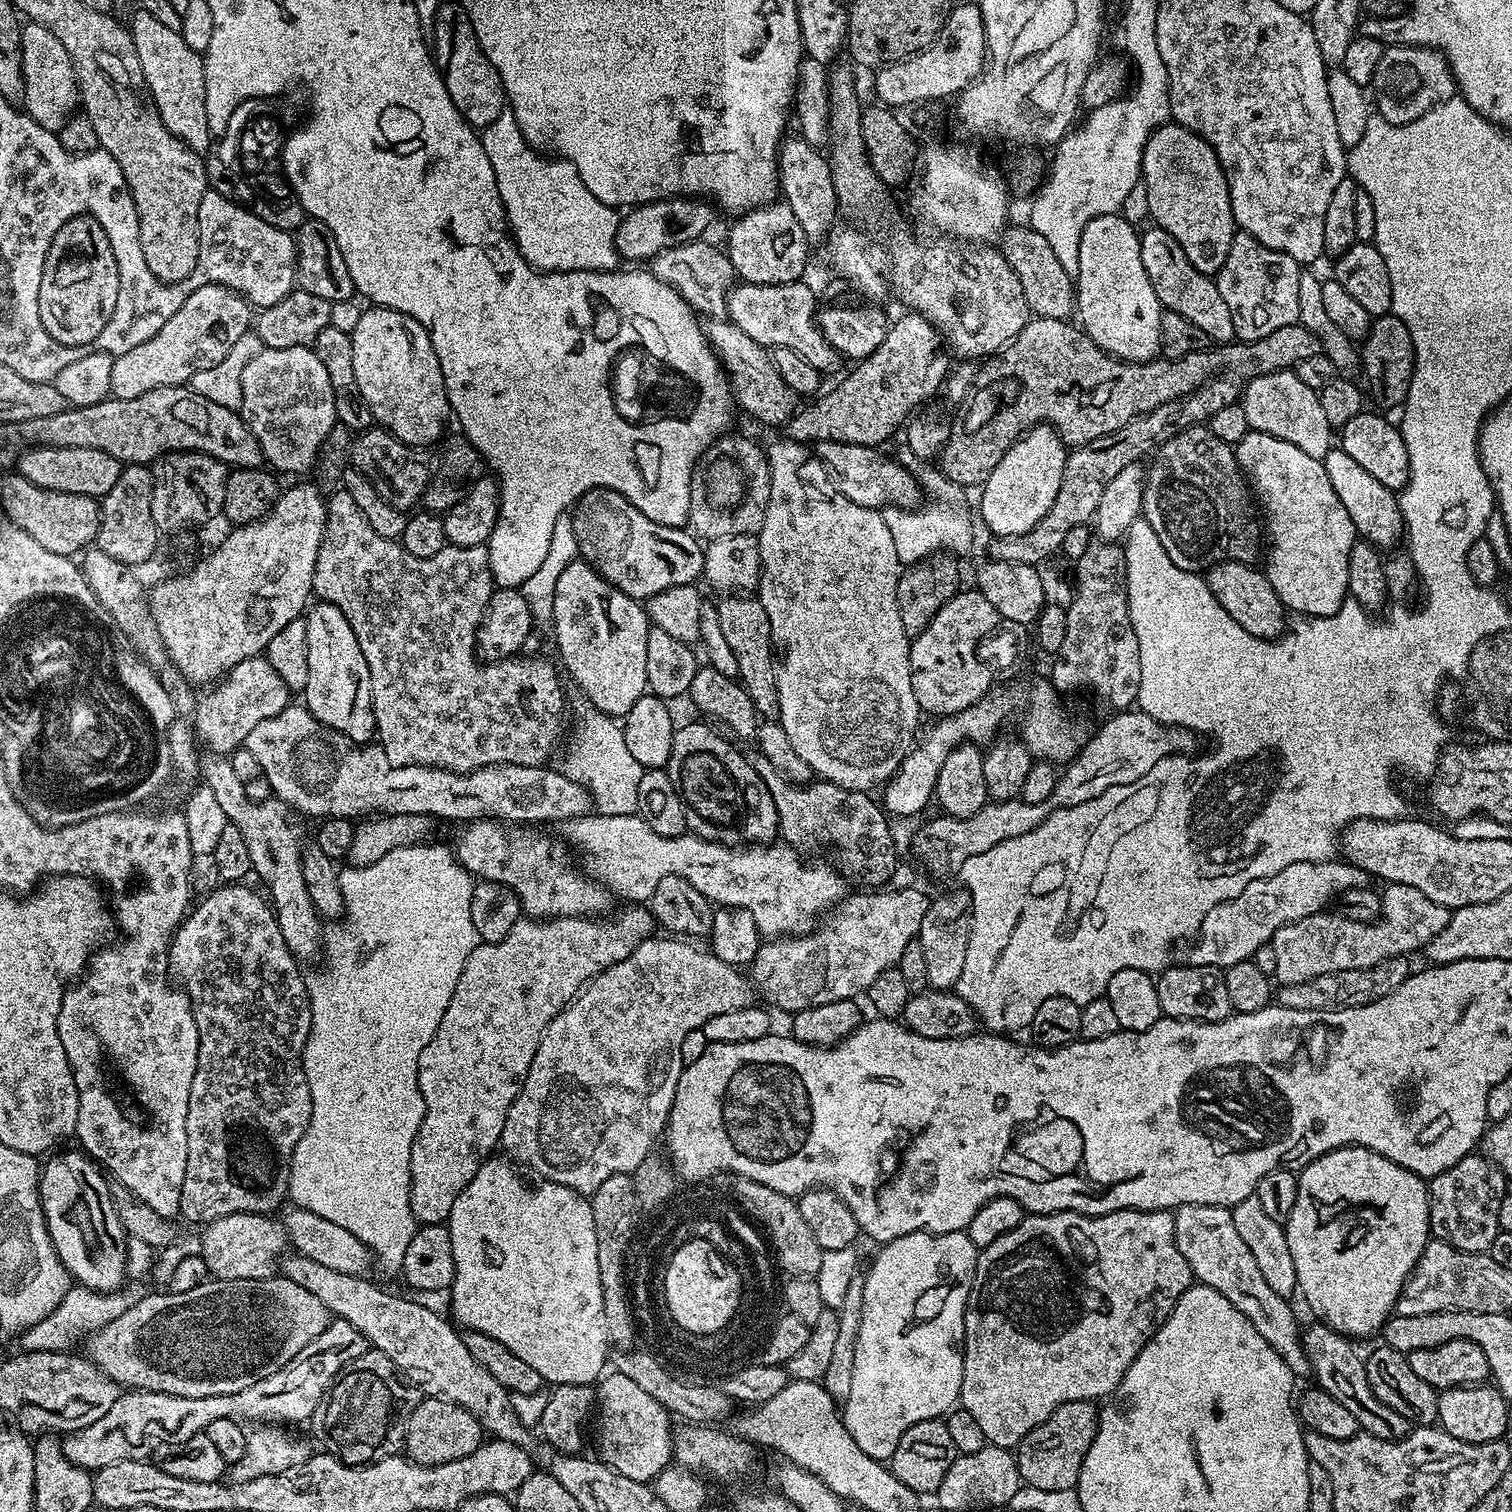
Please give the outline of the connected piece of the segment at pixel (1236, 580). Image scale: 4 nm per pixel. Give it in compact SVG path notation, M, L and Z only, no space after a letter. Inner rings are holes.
M1228 560L1224 564L1215 564L1209 568L1206 579L1210 586L1210 594L1214 594L1222 610L1226 610L1226 614L1230 614L1230 618L1234 618L1234 622L1238 622L1242 630L1263 640L1275 640L1285 631L1286 609L1278 594L1274 594L1274 586L1270 586L1267 575L1258 569L1259 567L1251 564L1239 564Z

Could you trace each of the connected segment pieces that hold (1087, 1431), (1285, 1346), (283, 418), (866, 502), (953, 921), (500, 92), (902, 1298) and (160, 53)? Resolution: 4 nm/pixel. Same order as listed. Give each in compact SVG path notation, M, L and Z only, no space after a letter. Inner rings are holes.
M1079 1400L1058 1406L1046 1422L1042 1422L1029 1436L1023 1436L1014 1449L1017 1470L1025 1485L1036 1486L1041 1490L1075 1489L1086 1450L1094 1442L1098 1430L1100 1414L1097 1405L1091 1400Z
M1184 1204L1175 1209L1174 1238L1178 1250L1182 1250L1182 1258L1190 1266L1193 1277L1199 1283L1218 1290L1278 1350L1278 1358L1290 1366L1293 1377L1308 1376L1310 1369L1308 1359L1304 1353L1301 1325L1296 1325L1296 1316L1292 1313L1289 1301L1285 1297L1274 1294L1270 1290L1266 1278L1262 1278L1262 1270L1258 1270L1258 1262L1254 1262L1254 1254L1250 1254L1250 1246L1242 1242L1238 1230L1234 1230L1234 1218L1231 1208L1219 1208L1218 1206L1206 1206L1205 1204Z
M264 347L242 372L241 409L249 430L258 438L265 461L277 473L304 472L308 467L309 471L319 461L322 446L332 428L338 423L334 410L334 386L330 386L330 374L326 374L326 366L318 362L318 354L311 347Z
M821 440L815 445L816 456L836 475L836 484L840 487L839 495L845 500L854 502L859 508L874 508L883 510L887 506L892 505L898 508L915 509L921 503L920 500L920 484L903 468L903 463L897 462L895 459L886 456L879 456L879 451L870 446L862 446L861 444L843 444L837 440Z
M967 891L948 892L945 896L933 899L928 905L926 918L922 920L922 930L918 937L920 956L924 959L924 976L928 979L927 987L932 990L955 989L958 978L962 978L962 966L966 962L966 946L968 945L968 929L970 927L970 909L972 898Z
M459 2L441 3L436 23L430 29L430 40L434 45L434 59L437 65L442 66L446 90L454 106L458 106L462 118L477 130L490 126L490 122L494 122L498 114L506 111L502 78L498 78L498 70L490 66L490 58L486 58L478 42L478 34L474 34L474 26Z
M967 1231L962 1232L911 1232L905 1236L899 1236L893 1240L887 1241L883 1245L884 1248L876 1257L872 1260L872 1265L869 1266L868 1272L863 1275L864 1277L864 1290L862 1296L862 1314L860 1315L860 1325L858 1326L858 1342L854 1346L854 1379L850 1386L850 1398L846 1398L842 1401L842 1415L844 1417L844 1425L846 1430L850 1430L850 1438L854 1438L854 1442L858 1442L860 1449L865 1454L870 1454L870 1458L879 1460L881 1462L891 1461L894 1450L898 1446L898 1442L902 1438L902 1434L906 1434L906 1430L910 1430L910 1426L914 1426L918 1422L926 1422L927 1420L934 1420L943 1417L945 1414L953 1411L957 1407L960 1391L962 1390L962 1362L964 1361L964 1307L968 1301L968 1295L972 1289L972 1283L974 1282L974 1274L976 1273L976 1257L978 1250L974 1246L974 1242L970 1242Z
M136 10L130 23L134 50L138 50L138 62L142 62L142 74L156 104L158 114L170 134L174 134L186 146L201 154L207 153L212 132L208 129L210 109L206 106L206 74L204 56L190 50L180 32L170 30L158 22L154 14Z

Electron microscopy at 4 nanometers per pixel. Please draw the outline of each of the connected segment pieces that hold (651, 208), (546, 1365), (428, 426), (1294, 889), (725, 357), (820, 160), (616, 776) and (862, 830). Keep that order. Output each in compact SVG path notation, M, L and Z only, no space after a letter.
M673 196L670 200L652 200L648 204L633 207L629 216L625 215L620 221L616 235L616 252L625 260L651 261L653 256L662 254L662 250L670 250L674 246L688 244L691 240L701 239L704 231L712 224L713 205L704 198L685 198Z
M496 1159L485 1160L474 1178L470 1178L446 1221L456 1271L450 1289L451 1315L461 1329L481 1332L502 1342L506 1350L534 1366L549 1385L595 1385L605 1371L610 1341L602 1308L598 1238L591 1199L561 1184L540 1182L533 1192L525 1194L521 1204L513 1206L513 1216L504 1216L504 1164Z
M368 306L363 309L358 318L358 326L350 333L352 345L354 346L354 378L358 378L358 390L362 390L362 398L366 398L366 406L370 406L372 419L379 427L389 431L392 435L397 436L404 444L413 446L428 446L432 444L444 432L444 423L450 420L450 409L448 406L448 395L446 386L442 378L442 366L438 362L438 354L434 354L434 346L428 337L428 331L425 330L414 318L402 314L393 308L382 308L379 306Z
M1340 858L1323 860L1317 864L1294 862L1286 870L1278 870L1268 880L1250 882L1238 898L1214 906L1202 922L1198 935L1191 941L1187 963L1203 968L1223 970L1243 960L1255 957L1264 944L1272 943L1272 935L1282 926L1293 924L1304 916L1323 913L1344 890L1365 887L1368 873Z
M727 318L709 319L704 324L704 335L708 338L708 345L720 360L720 366L727 375L735 403L739 407L741 404L754 419L761 420L764 424L777 424L777 426L783 425L788 417L797 411L798 397L796 393L792 392L790 386L786 386L786 382L782 382L782 378L772 361L769 349L762 347L758 342L754 342L754 338L750 338L750 334L738 330L738 326Z
M788 134L780 141L776 165L780 171L779 191L782 193L783 203L788 204L790 210L794 210L794 218L798 218L798 226L802 226L802 234L806 234L809 245L823 245L837 227L835 224L838 211L827 155L804 141L803 136Z
M576 694L576 697L573 695L570 704L574 709L574 720L576 716L576 733L572 736L572 742L568 746L568 754L564 758L564 765L562 765L564 776L578 782L578 786L582 786L592 795L595 811L599 815L633 815L638 806L638 782L642 782L645 768L631 756L629 748L626 747L623 727L613 717L595 708L583 694Z
M749 751L747 758L774 798L774 810L778 810L780 823L778 836L783 843L797 850L825 844L836 851L839 867L851 883L853 880L868 890L887 885L884 883L896 872L896 840L888 829L889 817L877 801L875 804L871 800L873 797L869 793L846 790L819 778L807 784L794 784L760 751Z

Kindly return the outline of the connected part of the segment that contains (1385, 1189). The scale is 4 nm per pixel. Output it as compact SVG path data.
M1345 1146L1335 1148L1332 1152L1327 1152L1325 1156L1318 1156L1309 1159L1303 1165L1304 1169L1299 1169L1296 1181L1298 1182L1298 1199L1294 1201L1294 1210L1290 1210L1290 1218L1288 1223L1284 1225L1284 1233L1286 1234L1286 1246L1290 1246L1290 1254L1294 1257L1294 1270L1296 1271L1296 1283L1298 1285L1299 1295L1304 1295L1304 1300L1308 1303L1308 1308L1313 1312L1315 1319L1319 1323L1324 1324L1328 1328L1332 1328L1335 1332L1342 1333L1346 1338L1357 1338L1356 1336L1372 1336L1374 1337L1381 1331L1384 1324L1387 1323L1389 1317L1393 1315L1396 1299L1398 1294L1404 1289L1404 1284L1412 1274L1413 1266L1418 1262L1418 1258L1422 1254L1422 1250L1428 1245L1430 1239L1430 1229L1428 1227L1428 1185L1421 1177L1415 1176L1410 1170L1406 1170L1402 1166L1398 1166L1394 1162L1390 1162L1390 1158L1386 1158L1382 1154L1370 1151L1369 1148L1357 1148L1355 1146Z

